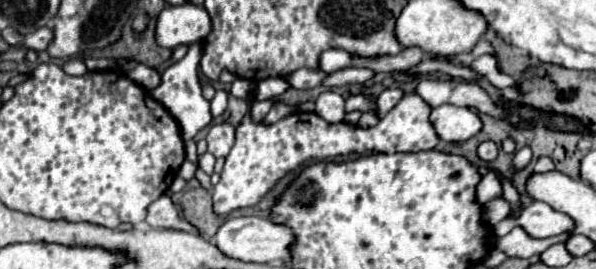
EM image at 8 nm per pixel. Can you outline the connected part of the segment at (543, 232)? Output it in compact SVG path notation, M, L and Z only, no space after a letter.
M531 202L531 206L527 206L519 218L507 217L493 229L496 236L500 238L516 226L521 226L533 238L551 238L551 236L573 232L575 222L567 214L553 210L545 202Z

